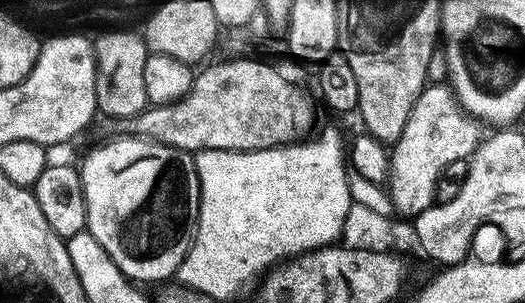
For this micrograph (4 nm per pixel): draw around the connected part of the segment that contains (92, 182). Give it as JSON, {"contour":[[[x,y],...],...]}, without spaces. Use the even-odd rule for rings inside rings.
{"contour":[[[119,136],[99,149],[94,149],[80,165],[82,190],[86,200],[86,229],[108,251],[116,267],[131,282],[165,282],[178,272],[180,263],[188,255],[198,229],[198,208],[202,202],[202,187],[198,183],[198,169],[189,152],[147,141],[141,137]]]}

